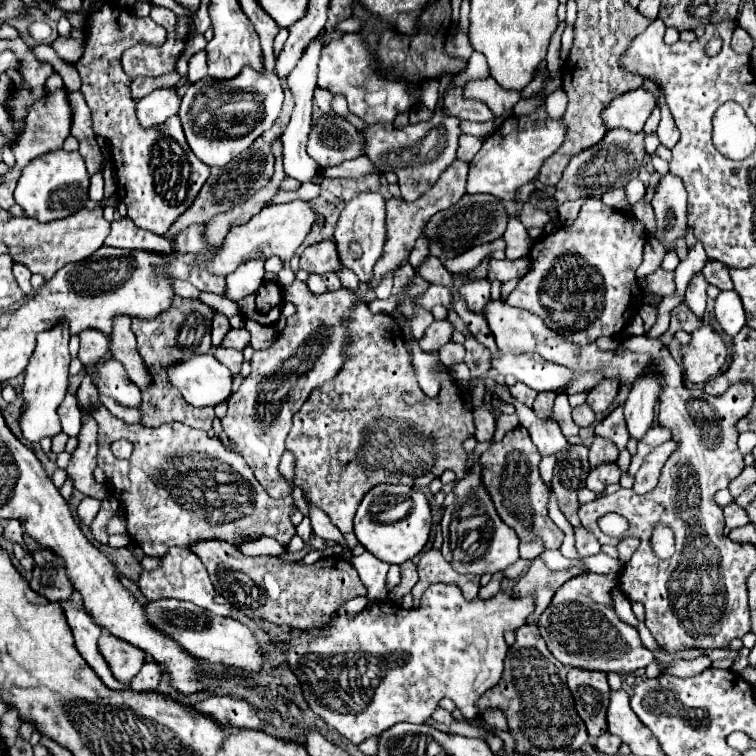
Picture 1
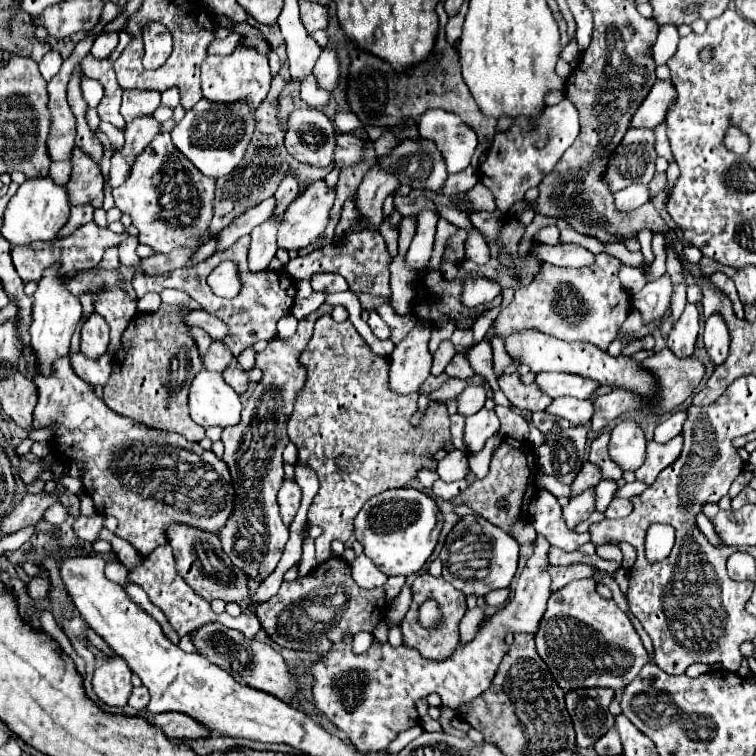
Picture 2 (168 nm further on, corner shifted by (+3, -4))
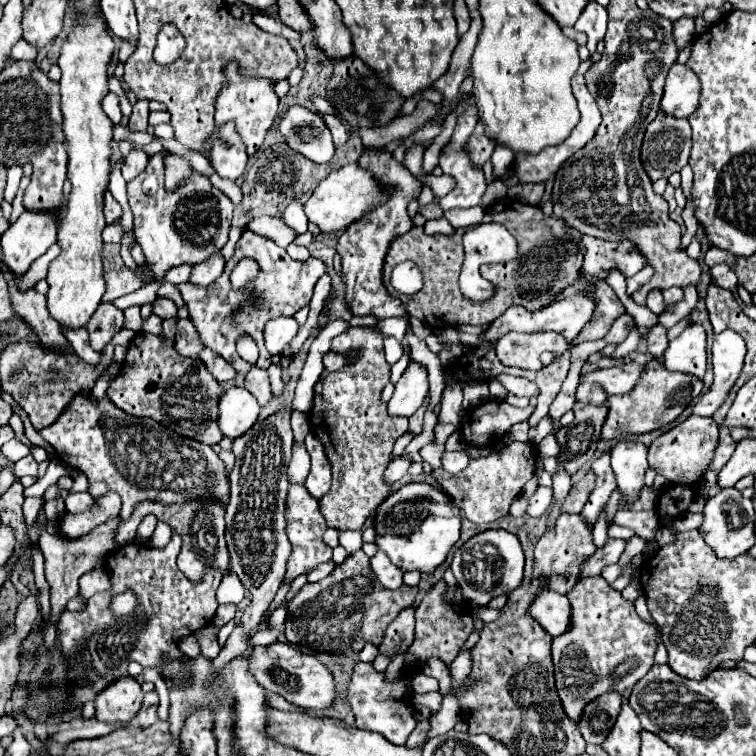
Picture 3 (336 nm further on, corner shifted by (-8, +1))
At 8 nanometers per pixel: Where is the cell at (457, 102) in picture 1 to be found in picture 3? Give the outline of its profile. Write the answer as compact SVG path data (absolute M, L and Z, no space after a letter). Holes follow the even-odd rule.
M468 105L464 113L458 115L458 125L454 129L454 135L450 139L450 143L444 147L444 155L440 155L440 167L444 173L450 173L454 179L456 179L456 187L454 191L450 191L446 197L442 197L438 201L438 205L442 209L452 209L452 207L474 207L474 205L480 205L482 203L482 195L486 191L486 181L484 181L484 173L482 169L476 171L476 167L472 167L470 163L470 157L464 153L464 145L468 141L468 137L472 135L474 127L478 123L478 109L476 105Z

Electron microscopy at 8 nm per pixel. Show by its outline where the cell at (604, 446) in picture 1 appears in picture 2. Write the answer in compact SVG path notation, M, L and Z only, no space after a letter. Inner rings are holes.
M585 462L579 476L577 476L577 480L571 484L571 490L573 490L571 496L577 496L587 488L597 486L599 480L601 480L601 468L597 464L593 464L593 462Z

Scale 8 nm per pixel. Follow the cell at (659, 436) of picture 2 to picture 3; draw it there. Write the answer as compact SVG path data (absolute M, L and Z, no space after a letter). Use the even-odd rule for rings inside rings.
M722 331L720 335L714 335L714 345L712 345L712 365L714 365L714 383L710 391L696 403L694 413L700 417L714 415L732 391L740 369L744 365L744 355L746 355L746 345L740 335L734 331Z

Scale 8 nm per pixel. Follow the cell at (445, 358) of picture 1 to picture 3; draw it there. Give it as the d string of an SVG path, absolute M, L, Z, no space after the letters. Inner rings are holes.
M502 375L502 377L496 377L496 379L500 379L502 385L504 385L510 393L514 393L514 395L524 395L524 397L528 397L528 399L540 395L538 385L532 383L532 381L528 381L528 379L512 377L512 375Z

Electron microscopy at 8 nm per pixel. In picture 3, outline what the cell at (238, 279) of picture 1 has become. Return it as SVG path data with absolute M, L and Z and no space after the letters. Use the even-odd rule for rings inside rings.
M294 199L288 209L284 211L282 219L286 221L286 225L290 225L296 233L306 233L308 231L308 219L304 215L304 207L298 203L298 199Z

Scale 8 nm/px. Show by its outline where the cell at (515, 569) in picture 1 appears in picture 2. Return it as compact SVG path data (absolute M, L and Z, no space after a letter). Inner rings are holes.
M501 588L501 590L493 590L493 592L489 592L489 594L485 596L485 600L487 600L487 604L499 608L499 606L507 600L507 596L509 596L509 588L505 588L505 590Z

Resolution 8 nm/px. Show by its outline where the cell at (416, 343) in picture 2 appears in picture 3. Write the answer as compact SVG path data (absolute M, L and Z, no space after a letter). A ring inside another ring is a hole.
M412 361L400 381L396 383L394 395L388 401L390 417L412 417L428 395L428 371L424 365Z

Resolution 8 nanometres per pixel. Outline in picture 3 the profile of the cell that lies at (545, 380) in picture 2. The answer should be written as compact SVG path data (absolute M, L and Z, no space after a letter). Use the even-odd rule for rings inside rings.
M620 363L610 369L598 369L584 375L584 381L588 383L600 383L608 395L626 395L636 387L644 373L646 365L640 363Z

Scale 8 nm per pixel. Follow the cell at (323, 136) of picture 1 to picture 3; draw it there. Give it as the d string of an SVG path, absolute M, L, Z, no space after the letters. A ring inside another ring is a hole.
M290 107L282 117L278 131L284 135L290 149L314 163L328 163L334 157L332 135L316 111Z

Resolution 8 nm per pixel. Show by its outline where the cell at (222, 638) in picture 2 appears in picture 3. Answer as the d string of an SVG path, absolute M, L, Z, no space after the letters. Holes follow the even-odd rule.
M274 643L272 647L256 647L250 657L250 671L264 689L282 695L286 701L302 709L326 709L336 699L336 687L330 669L322 665L316 657L306 655L290 647L288 643Z

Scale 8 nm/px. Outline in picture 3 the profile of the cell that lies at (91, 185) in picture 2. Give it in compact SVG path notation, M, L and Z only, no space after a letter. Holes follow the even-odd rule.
M108 191L108 195L106 195L104 199L106 199L106 201L104 201L106 221L108 221L108 223L118 223L118 219L122 217L122 207L120 207L120 203L110 195L110 191Z

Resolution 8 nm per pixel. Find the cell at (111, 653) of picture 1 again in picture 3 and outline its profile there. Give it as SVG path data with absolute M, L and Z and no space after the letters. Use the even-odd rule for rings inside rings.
M132 677L118 679L112 687L106 687L94 701L96 719L102 723L128 725L142 707L140 683Z

